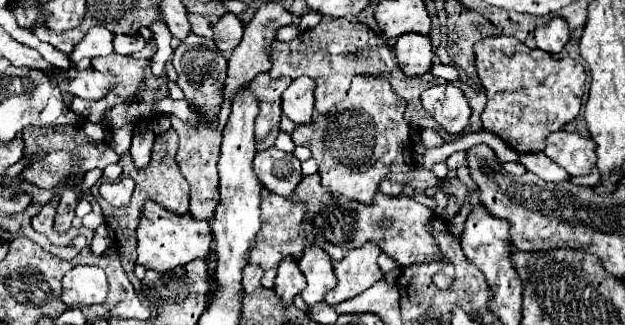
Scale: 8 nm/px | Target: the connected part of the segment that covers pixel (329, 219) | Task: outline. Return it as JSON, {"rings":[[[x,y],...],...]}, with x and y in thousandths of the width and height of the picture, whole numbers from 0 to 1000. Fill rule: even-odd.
{"rings":[[[493,538],[474,575],[467,612],[448,612],[448,600],[429,600],[419,618],[419,705],[410,723],[410,760],[400,772],[400,809],[413,809],[419,828],[442,828],[458,791],[480,803],[490,760],[515,760],[531,803],[544,803],[554,772],[579,760],[586,742],[605,748],[605,760],[627,791],[640,822],[659,809],[682,809],[707,797],[704,766],[688,717],[691,649],[662,612],[640,600],[621,606],[602,594],[592,631],[560,612],[534,612],[512,563],[512,538]],[[611,674],[627,680],[624,698],[605,698]]]}

